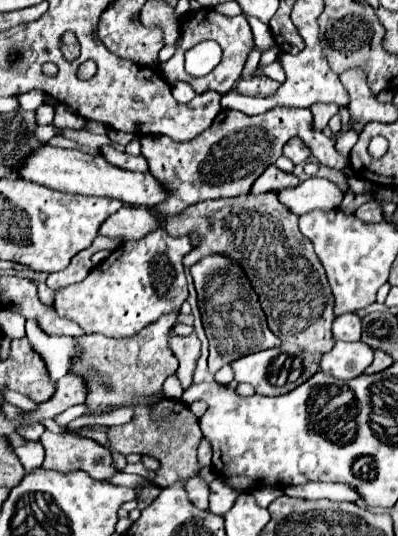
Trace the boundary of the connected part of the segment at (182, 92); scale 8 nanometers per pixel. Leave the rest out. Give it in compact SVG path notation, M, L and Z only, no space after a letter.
M178 80L178 82L172 84L172 94L174 94L174 98L178 102L190 102L196 96L194 88L188 82L182 82L182 80Z

